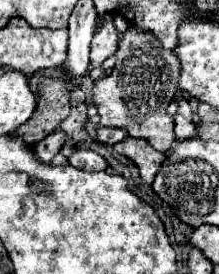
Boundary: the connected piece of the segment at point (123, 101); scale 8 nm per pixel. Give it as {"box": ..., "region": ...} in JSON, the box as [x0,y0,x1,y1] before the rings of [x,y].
{"box":[94,26,180,152],"region":[[[130,26],[122,34],[112,74],[94,84],[94,104],[100,114],[100,126],[122,128],[134,138],[146,138],[158,152],[168,152],[176,144],[176,134],[174,118],[166,108],[180,96],[178,78],[180,62],[174,50],[166,50],[148,30]]]}

